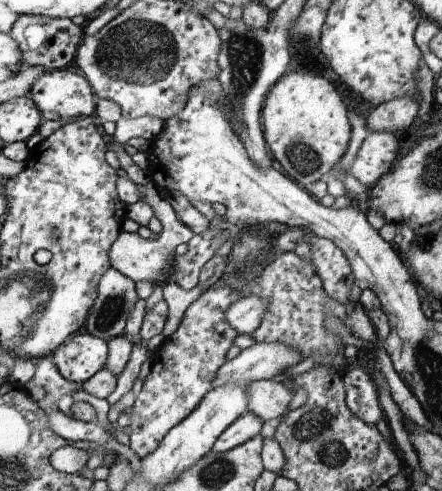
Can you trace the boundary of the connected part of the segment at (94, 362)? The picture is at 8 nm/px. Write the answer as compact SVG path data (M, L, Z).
M90 333L74 334L51 354L58 372L81 385L107 363L108 344Z

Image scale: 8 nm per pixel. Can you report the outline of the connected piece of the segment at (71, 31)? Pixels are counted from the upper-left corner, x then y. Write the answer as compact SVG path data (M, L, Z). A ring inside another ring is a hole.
M38 18L38 22L28 24L24 30L16 30L16 26L10 29L14 36L14 42L18 44L22 52L20 70L31 66L42 66L48 71L66 69L66 66L75 59L78 45L83 39L83 28L74 24L70 18Z

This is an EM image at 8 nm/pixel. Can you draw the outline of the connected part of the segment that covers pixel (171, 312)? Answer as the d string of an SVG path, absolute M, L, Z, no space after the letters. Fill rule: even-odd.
M168 278L168 280L162 284L162 288L163 299L168 307L168 318L166 318L166 324L164 324L162 334L164 334L166 338L169 338L172 332L178 330L178 326L180 326L180 322L182 322L182 318L184 318L186 308L188 308L196 298L200 298L200 294L202 294L206 288L196 285L190 290L184 290L184 288L180 288L178 283L171 278Z

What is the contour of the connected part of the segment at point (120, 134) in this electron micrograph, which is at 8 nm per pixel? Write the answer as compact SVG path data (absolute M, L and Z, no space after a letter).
M123 116L116 121L116 131L112 138L123 146L126 145L131 138L151 140L162 132L162 126L164 126L164 122L158 117L143 116L132 119Z

